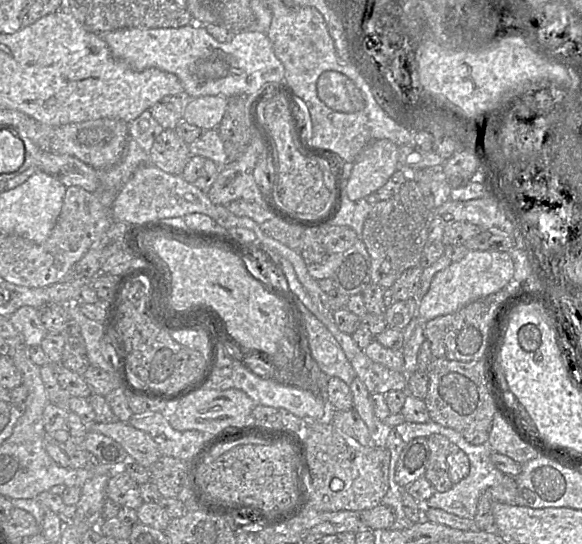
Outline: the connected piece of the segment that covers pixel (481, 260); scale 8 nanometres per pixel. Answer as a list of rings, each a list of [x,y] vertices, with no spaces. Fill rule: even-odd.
[[[468,250],[464,258],[451,262],[434,275],[427,293],[418,302],[418,323],[425,325],[438,316],[455,313],[473,301],[501,290],[511,281],[513,274],[514,263],[509,252]]]

